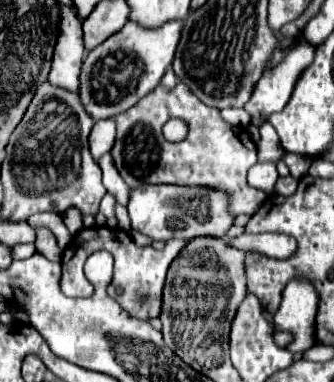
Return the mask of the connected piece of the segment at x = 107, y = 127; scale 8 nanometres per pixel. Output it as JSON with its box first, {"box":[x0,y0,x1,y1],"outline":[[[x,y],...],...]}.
{"box":[90,117,116,161],"outline":[[[112,117],[96,121],[90,133],[92,157],[98,161],[104,153],[108,153],[114,147],[114,141],[116,141],[116,121]]]}

